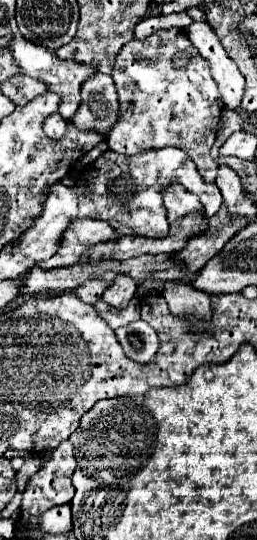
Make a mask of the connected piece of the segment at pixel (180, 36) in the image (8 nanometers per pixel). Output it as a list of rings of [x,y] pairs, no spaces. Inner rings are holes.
[[[164,29],[164,31],[158,31],[150,37],[146,37],[144,41],[132,39],[130,43],[126,43],[126,47],[122,47],[122,51],[116,57],[116,63],[112,69],[112,79],[118,89],[120,119],[108,135],[110,149],[116,153],[124,153],[124,155],[136,155],[146,149],[160,149],[160,147],[168,147],[168,145],[180,147],[196,163],[196,169],[202,175],[202,179],[206,183],[212,183],[216,179],[218,163],[210,157],[210,147],[216,139],[216,129],[218,129],[220,111],[224,109],[224,103],[222,103],[218,85],[210,73],[206,59],[190,43],[186,29]],[[178,51],[184,51],[192,57],[188,67],[182,67],[182,69],[172,67],[172,57]]]

